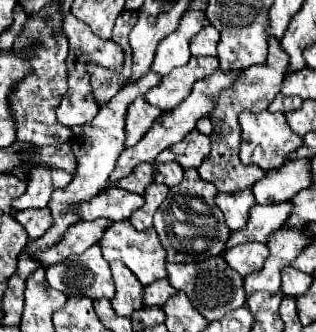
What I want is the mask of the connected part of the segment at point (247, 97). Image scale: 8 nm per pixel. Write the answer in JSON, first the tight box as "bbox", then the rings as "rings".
{"bbox":[197,43,287,193],"rings":[[[269,43],[269,57],[267,63],[261,67],[249,67],[245,69],[231,87],[223,89],[215,109],[209,113],[209,119],[213,123],[213,151],[203,161],[203,165],[197,169],[199,175],[213,183],[221,193],[235,193],[241,189],[251,189],[257,181],[265,177],[265,171],[259,171],[259,167],[245,167],[239,159],[239,143],[241,143],[241,125],[237,121],[237,115],[245,109],[251,113],[265,111],[273,97],[281,91],[281,83],[285,79],[287,69],[287,55],[283,55],[279,43]]]}

